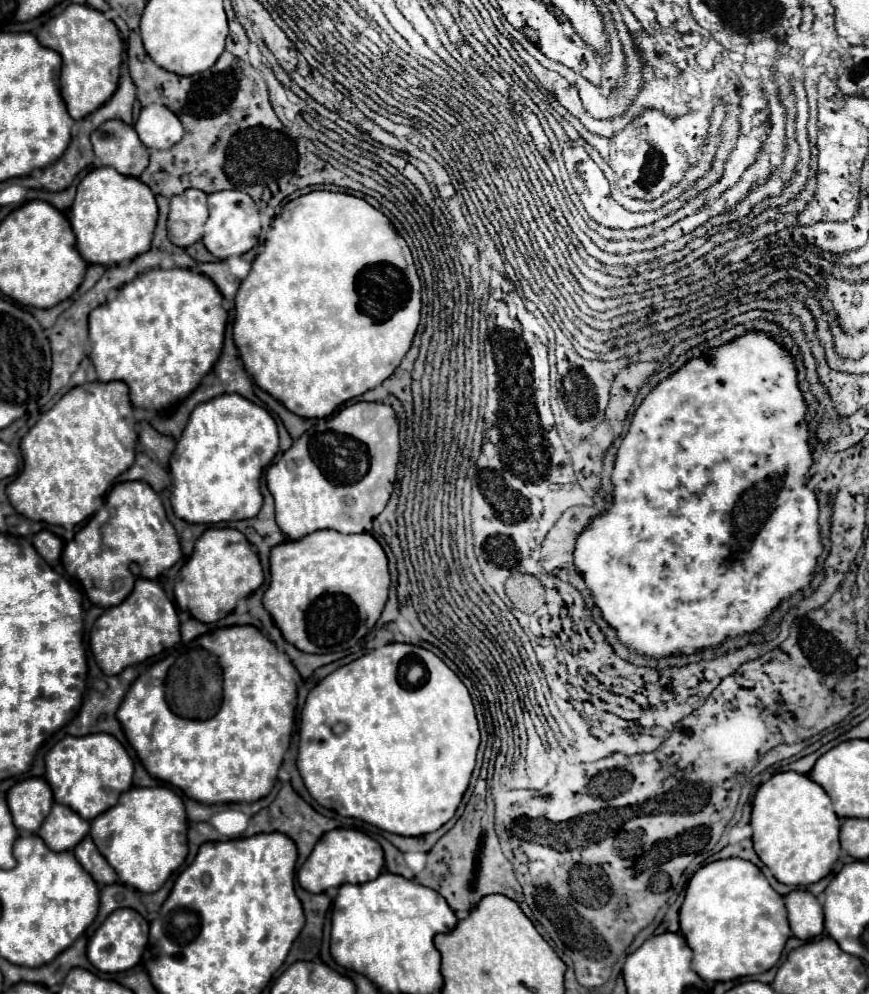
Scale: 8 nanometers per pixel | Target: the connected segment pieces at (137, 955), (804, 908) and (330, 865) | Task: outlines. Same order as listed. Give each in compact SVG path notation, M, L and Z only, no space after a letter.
M116 909L110 917L98 927L94 937L88 943L88 959L90 963L104 973L118 973L132 969L140 959L148 943L148 923L134 909Z
M794 889L784 895L784 903L788 909L788 921L794 937L798 939L814 939L824 931L824 913L818 899L806 889Z
M332 829L322 835L316 843L312 855L298 871L298 883L310 893L322 893L330 887L340 887L344 883L366 883L376 879L384 869L384 853L378 841L356 829Z

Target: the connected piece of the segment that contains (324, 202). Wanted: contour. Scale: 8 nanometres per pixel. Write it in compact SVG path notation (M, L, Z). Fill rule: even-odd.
M310 191L306 195L300 195L286 205L282 205L280 213L274 217L272 231L268 237L268 243L264 243L264 251L254 259L252 271L248 277L240 283L240 289L236 293L236 319L234 319L234 343L240 351L240 357L244 361L244 367L252 375L258 387L268 391L274 399L284 403L286 409L300 417L328 417L334 409L338 409L342 403L374 389L384 379L392 375L392 371L400 365L402 357L408 353L414 333L420 323L420 279L416 273L416 265L410 253L408 243L404 237L394 229L390 219L366 203L362 197L354 197L348 193L332 193L332 191Z

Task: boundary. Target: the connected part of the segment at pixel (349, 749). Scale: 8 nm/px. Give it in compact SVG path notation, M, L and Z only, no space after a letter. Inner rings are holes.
M388 643L338 667L310 691L302 709L296 767L306 789L322 807L412 837L432 833L454 817L470 783L478 745L478 719L460 677L428 649ZM338 723L344 723L346 731L334 733Z

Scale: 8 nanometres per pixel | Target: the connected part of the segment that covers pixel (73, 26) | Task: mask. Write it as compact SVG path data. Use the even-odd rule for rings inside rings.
M68 5L58 17L52 17L44 25L38 33L38 41L62 55L60 93L74 119L82 119L96 111L96 107L104 105L112 97L112 91L118 87L124 45L118 27L100 11L88 5Z

